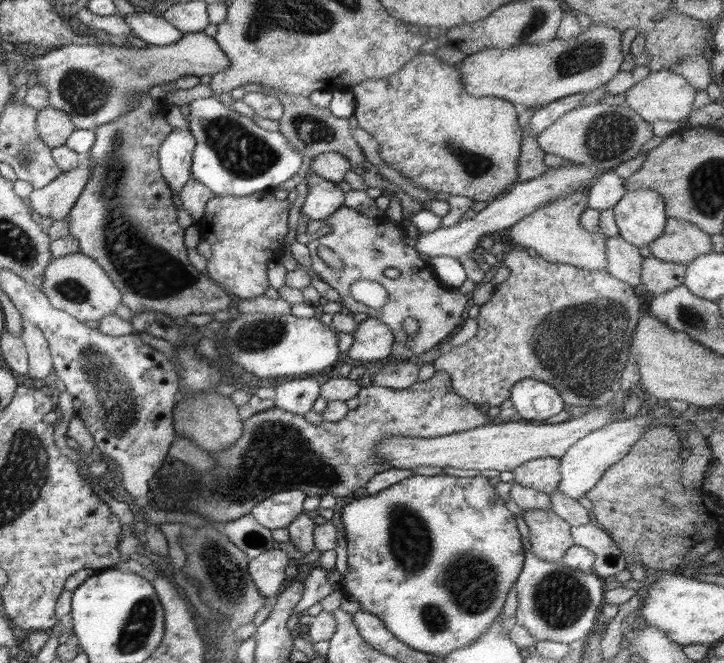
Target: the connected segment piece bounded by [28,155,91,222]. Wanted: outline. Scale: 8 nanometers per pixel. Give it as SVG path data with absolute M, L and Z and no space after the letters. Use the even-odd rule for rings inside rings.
M82 155L77 167L59 173L44 187L33 189L28 194L29 210L36 217L50 218L51 222L65 218L79 198L89 174L91 161Z

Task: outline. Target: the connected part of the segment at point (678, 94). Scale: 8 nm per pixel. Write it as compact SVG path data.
M670 70L650 71L647 76L643 77L643 80L627 89L624 94L624 105L646 123L651 124L657 122L657 120L683 121L692 111L696 91L685 78L679 76L679 74L673 74Z

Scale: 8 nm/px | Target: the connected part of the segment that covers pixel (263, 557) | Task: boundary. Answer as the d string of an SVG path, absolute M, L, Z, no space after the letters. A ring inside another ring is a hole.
M276 547L248 560L250 580L265 600L275 598L285 586L287 579L283 570L287 564L287 555Z

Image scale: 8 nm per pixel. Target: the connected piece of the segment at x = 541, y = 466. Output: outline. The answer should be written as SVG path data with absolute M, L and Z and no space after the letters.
M539 458L514 468L513 484L533 488L550 495L556 491L560 480L559 459Z

